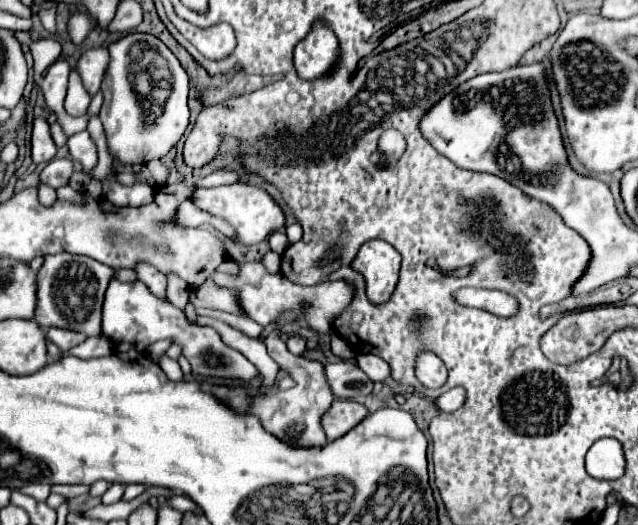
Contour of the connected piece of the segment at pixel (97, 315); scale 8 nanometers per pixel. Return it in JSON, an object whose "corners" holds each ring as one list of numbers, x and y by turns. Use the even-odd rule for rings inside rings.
{"corners":[[71,253,47,255,37,277,37,325,69,329,87,337,101,335,101,305,111,277,113,269,91,257]]}

